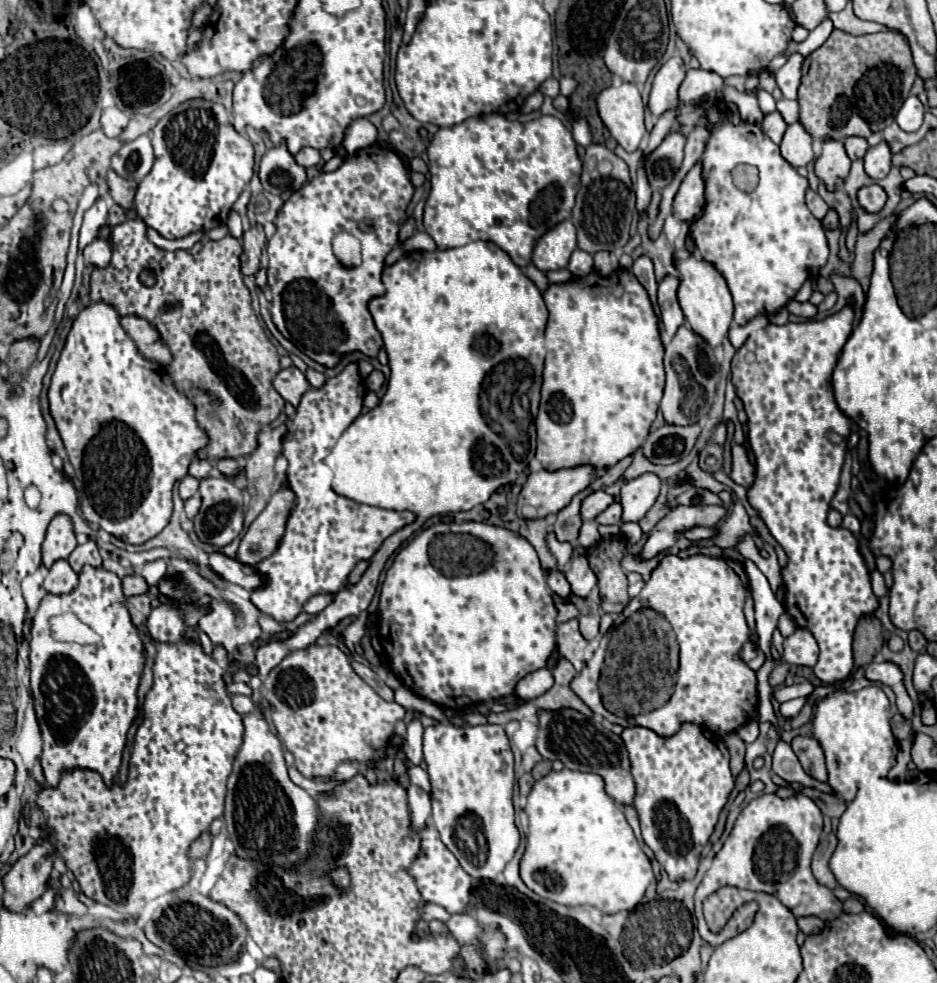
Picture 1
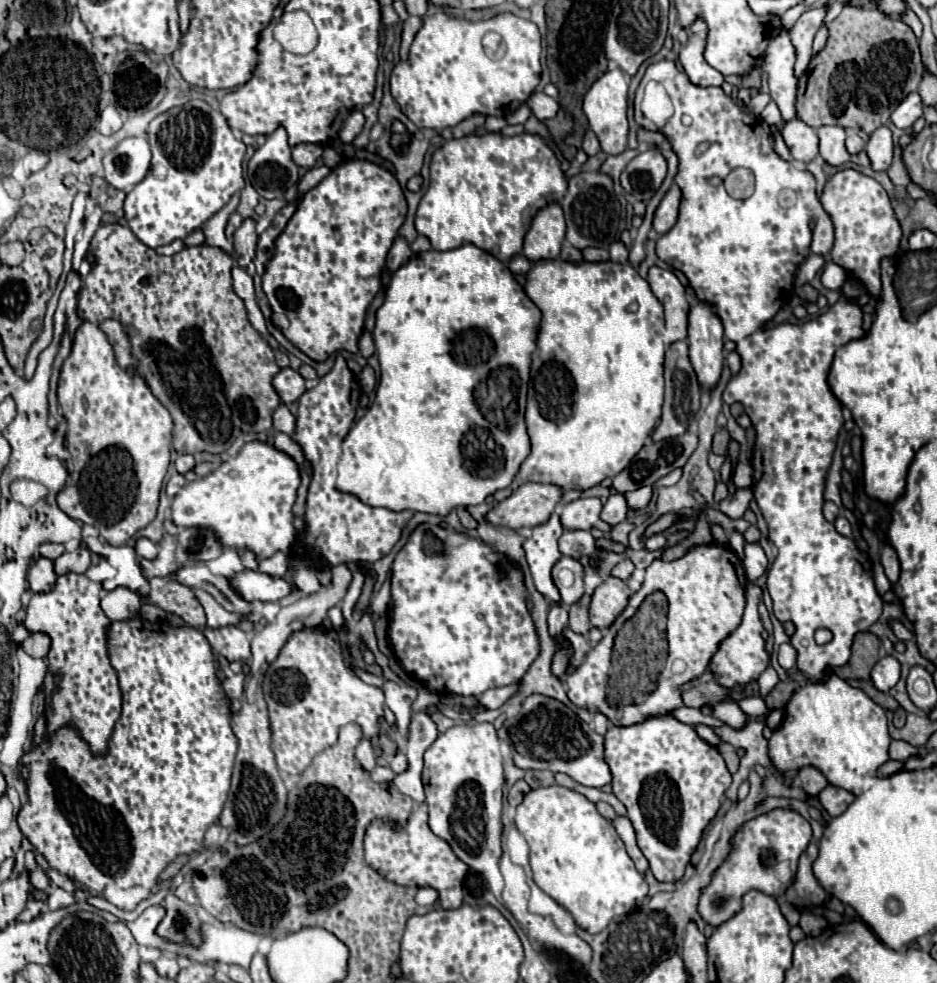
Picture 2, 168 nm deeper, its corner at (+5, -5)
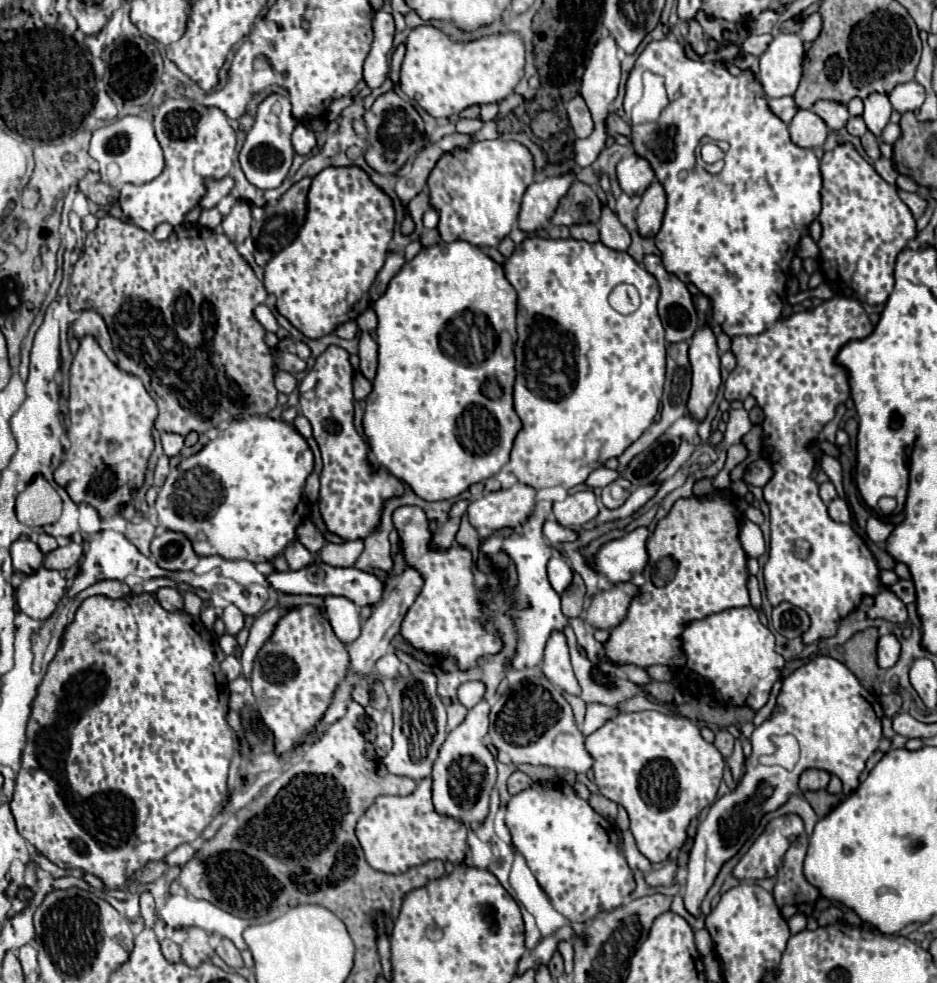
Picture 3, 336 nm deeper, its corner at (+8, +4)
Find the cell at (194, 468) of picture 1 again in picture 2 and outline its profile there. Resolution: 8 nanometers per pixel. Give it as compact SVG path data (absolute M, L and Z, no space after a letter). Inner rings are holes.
M179 455L175 459L175 467L177 467L179 473L187 473L187 471L191 471L195 467L195 457L193 455Z

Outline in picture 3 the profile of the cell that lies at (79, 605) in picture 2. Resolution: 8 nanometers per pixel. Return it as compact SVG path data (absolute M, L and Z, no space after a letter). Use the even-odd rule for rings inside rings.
M40 568L36 574L24 578L16 590L16 602L26 616L44 622L54 614L64 594L66 578L58 570Z

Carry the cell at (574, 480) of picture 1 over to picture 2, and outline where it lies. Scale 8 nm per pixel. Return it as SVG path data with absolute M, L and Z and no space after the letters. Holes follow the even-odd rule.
M523 483L511 497L497 503L485 515L485 521L495 527L509 527L515 531L521 527L543 525L561 501L561 493L563 491L555 485Z

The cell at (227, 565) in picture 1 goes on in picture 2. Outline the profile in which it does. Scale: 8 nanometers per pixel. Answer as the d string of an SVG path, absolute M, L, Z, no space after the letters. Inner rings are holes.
M243 571L231 577L231 585L247 601L281 601L287 595L297 593L295 583L287 583L283 577L271 577L259 571Z

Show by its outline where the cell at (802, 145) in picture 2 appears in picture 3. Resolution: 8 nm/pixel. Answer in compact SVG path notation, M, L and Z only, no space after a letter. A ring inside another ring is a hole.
M798 110L790 122L790 140L800 148L820 148L826 140L828 128L822 118L810 110Z

